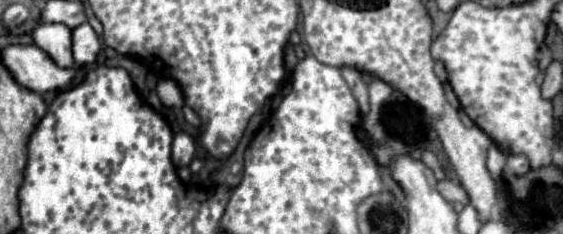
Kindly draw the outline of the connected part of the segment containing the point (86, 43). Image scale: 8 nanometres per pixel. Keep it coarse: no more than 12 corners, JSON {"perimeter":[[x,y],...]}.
{"perimeter":[[89,22],[73,30],[77,66],[93,64],[101,40]]}

